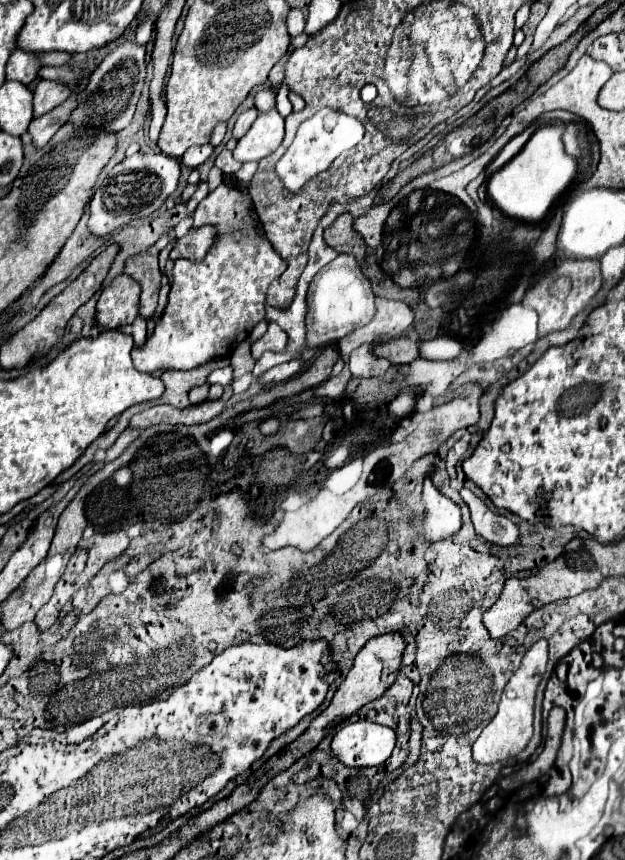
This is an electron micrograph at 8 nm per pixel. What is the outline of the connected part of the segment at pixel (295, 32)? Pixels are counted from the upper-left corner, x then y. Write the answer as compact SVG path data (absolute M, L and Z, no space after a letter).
M298 8L290 10L290 14L288 14L288 18L286 18L286 26L288 26L290 38L300 36L300 34L304 32L304 14L302 14Z

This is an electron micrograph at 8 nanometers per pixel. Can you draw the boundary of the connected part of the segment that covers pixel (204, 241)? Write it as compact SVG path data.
M202 226L202 228L196 228L196 230L192 228L186 236L176 240L176 244L170 252L170 260L178 260L178 258L202 260L212 244L214 244L212 226Z

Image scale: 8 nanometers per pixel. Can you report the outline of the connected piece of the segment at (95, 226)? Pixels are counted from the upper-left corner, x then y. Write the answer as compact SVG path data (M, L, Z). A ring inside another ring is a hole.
M134 154L124 158L120 164L112 168L108 178L102 186L94 192L90 200L90 220L88 230L92 236L102 238L118 230L120 226L130 224L136 218L150 216L158 210L164 200L176 190L180 178L180 160L172 156L148 156L148 154Z

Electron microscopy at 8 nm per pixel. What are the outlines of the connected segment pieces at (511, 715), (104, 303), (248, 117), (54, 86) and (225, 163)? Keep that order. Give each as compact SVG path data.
M540 638L524 656L522 666L514 672L514 676L508 680L504 692L502 692L502 700L498 704L498 714L492 718L492 722L488 726L484 726L482 734L478 736L478 740L474 742L472 750L474 750L474 760L478 764L492 764L498 760L506 760L512 756L518 756L526 744L532 738L532 720L534 720L534 698L536 698L536 690L538 684L544 676L546 670L546 662L548 662L548 640Z
M128 274L116 276L100 294L96 304L96 324L102 328L116 328L132 324L138 316L140 286Z
M250 108L250 110L244 110L240 116L238 116L238 120L236 120L236 124L234 124L234 130L232 130L232 136L236 138L236 140L240 140L244 134L246 134L246 130L254 124L254 120L256 120L256 116L258 116L258 110L256 108Z
M40 80L34 90L34 116L44 116L52 108L56 108L60 102L68 98L68 92L72 90L62 82Z
M224 148L224 150L218 154L218 158L216 158L216 166L218 166L224 174L234 174L234 172L240 170L242 164L232 158L232 152L230 152L230 150Z

